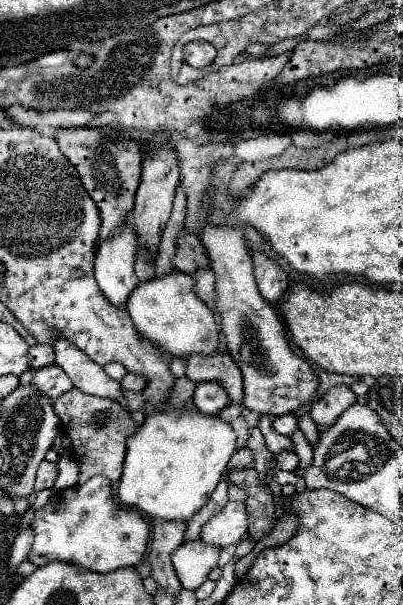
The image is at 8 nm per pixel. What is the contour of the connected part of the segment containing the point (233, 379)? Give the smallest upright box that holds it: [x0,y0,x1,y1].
[187,335,243,403]

